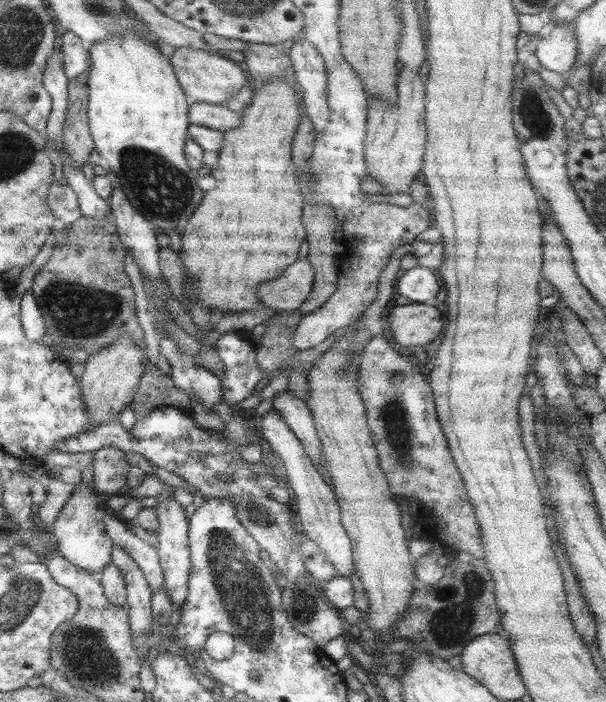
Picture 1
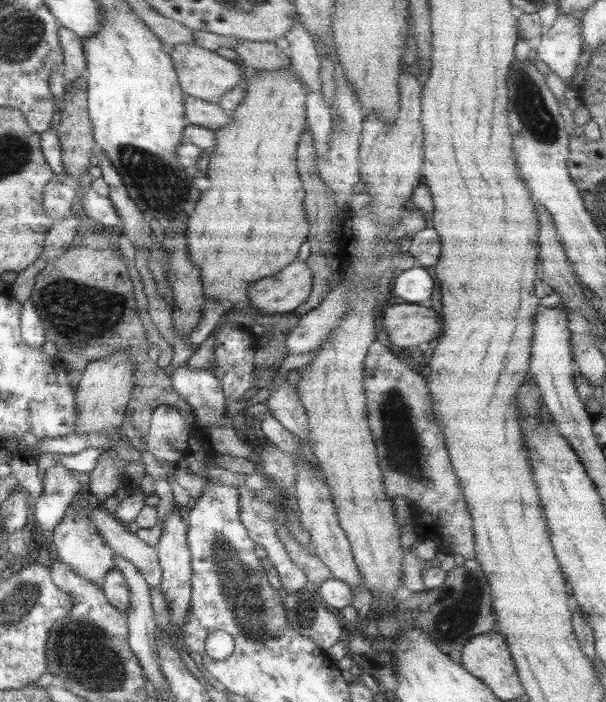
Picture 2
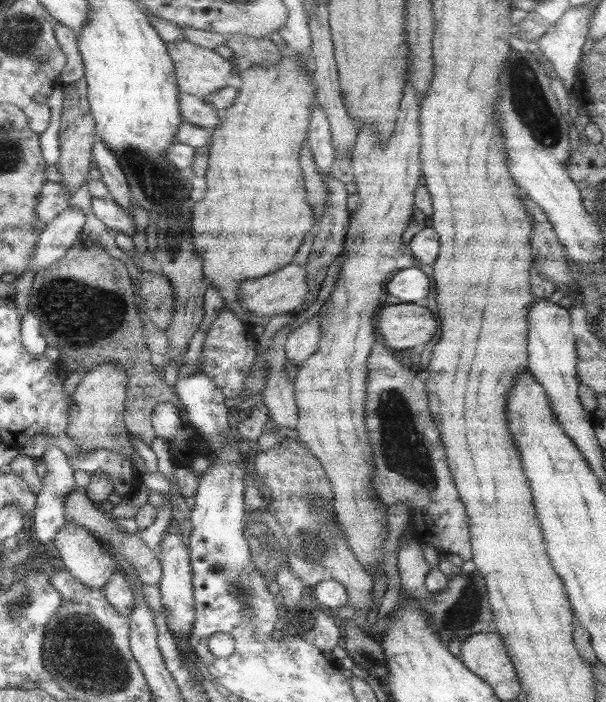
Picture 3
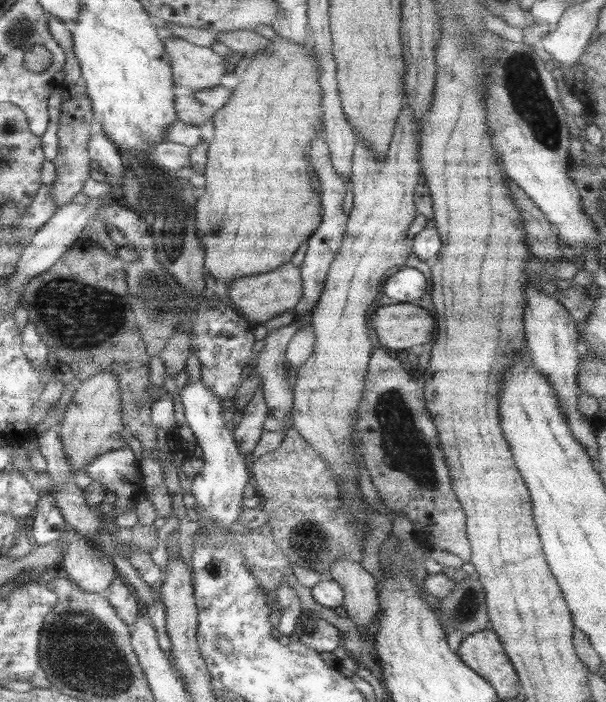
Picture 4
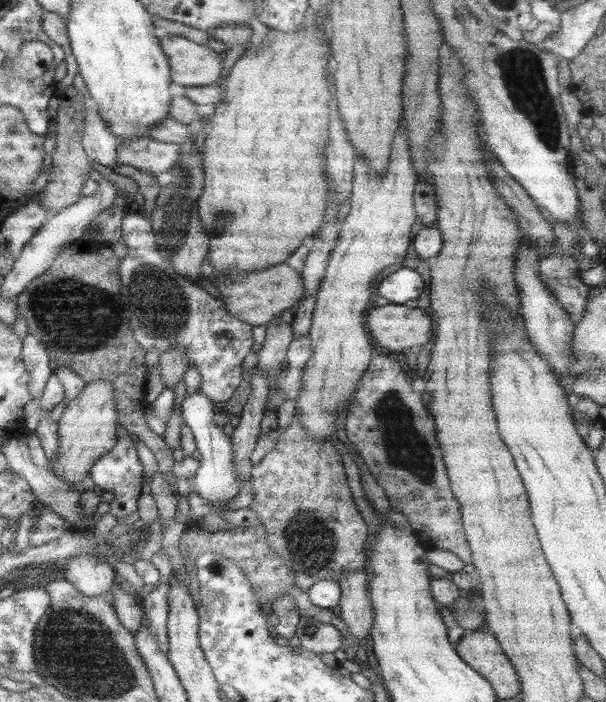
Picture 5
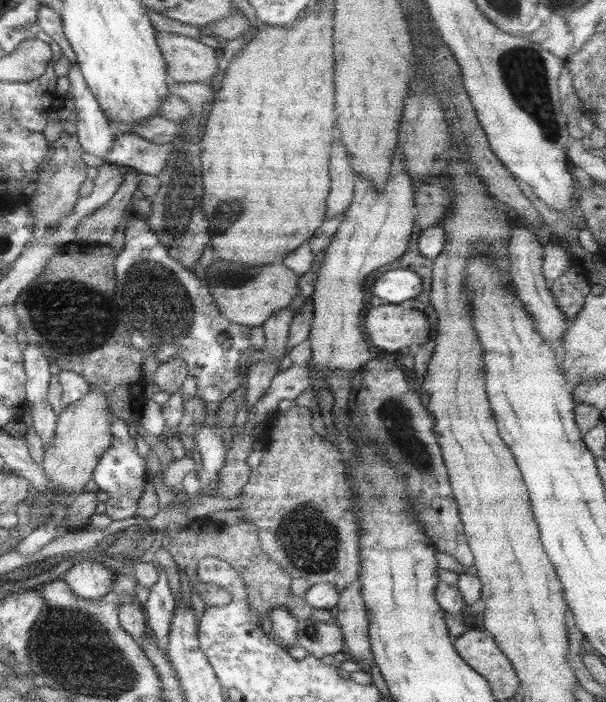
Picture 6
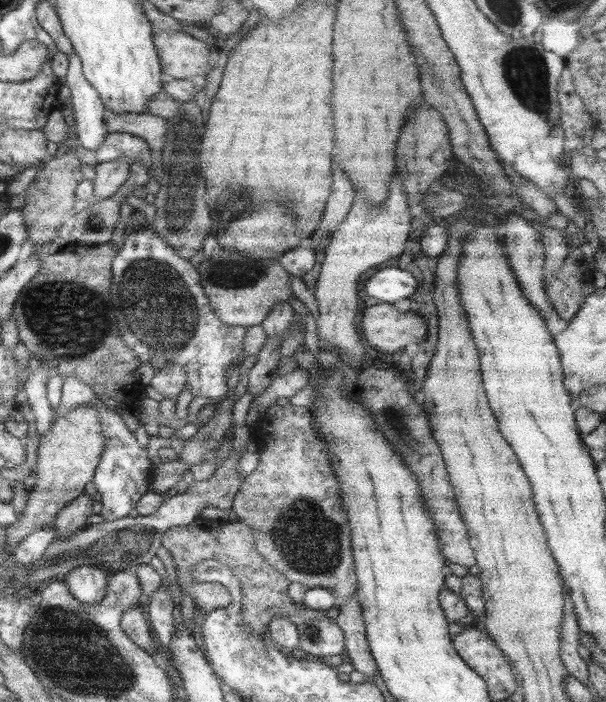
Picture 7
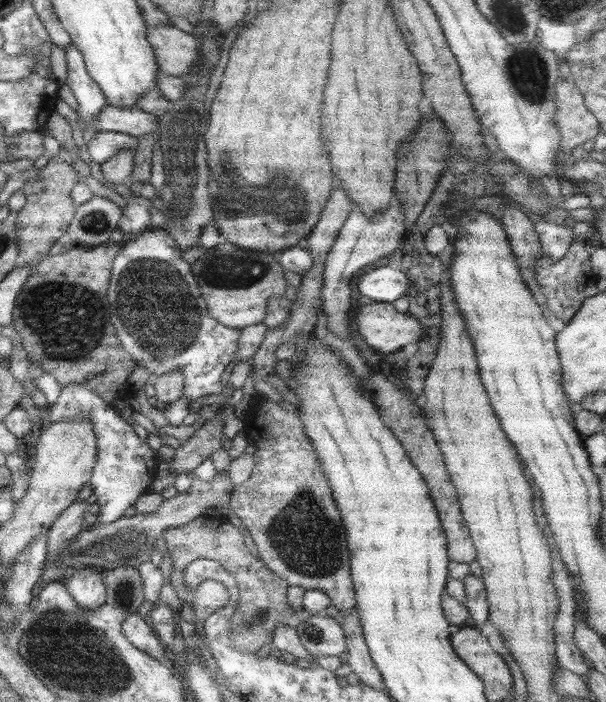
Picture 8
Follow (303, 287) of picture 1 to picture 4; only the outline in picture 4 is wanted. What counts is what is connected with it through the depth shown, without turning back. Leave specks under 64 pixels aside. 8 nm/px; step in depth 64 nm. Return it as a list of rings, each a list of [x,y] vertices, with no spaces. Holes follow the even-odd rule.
[[[286,263],[268,273],[234,280],[228,291],[230,292],[228,305],[233,306],[242,318],[248,320],[254,326],[265,325],[268,320],[294,308],[298,304],[303,294],[301,270],[300,267],[296,267],[292,263]]]

